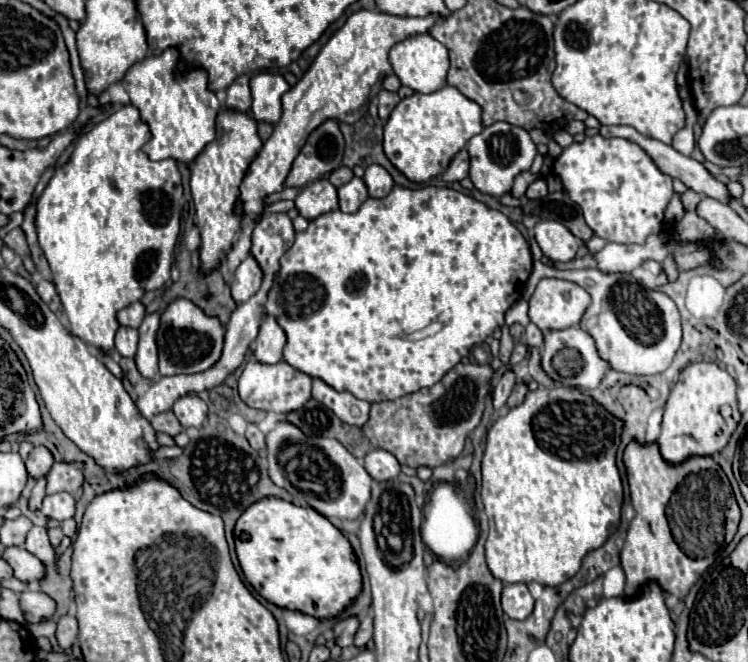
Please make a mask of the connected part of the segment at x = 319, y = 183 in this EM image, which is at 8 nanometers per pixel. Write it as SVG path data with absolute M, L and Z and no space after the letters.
M322 178L308 184L294 202L298 212L306 220L312 220L312 218L318 218L320 214L338 210L338 192L326 178Z

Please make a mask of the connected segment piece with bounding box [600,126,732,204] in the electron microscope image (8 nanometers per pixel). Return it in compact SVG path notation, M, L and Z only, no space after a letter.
M600 126L600 134L602 134L604 138L614 138L614 136L620 136L620 138L626 138L626 140L636 142L640 148L644 148L644 150L648 152L648 156L654 160L654 164L656 164L656 166L658 166L662 172L666 172L668 176L682 180L682 182L684 182L688 188L696 190L698 194L704 194L704 196L716 198L718 202L730 204L732 194L730 194L728 186L726 186L724 182L720 182L716 176L712 176L712 174L710 174L710 172L708 172L708 170L702 166L702 162L698 162L698 160L694 160L694 158L690 158L690 156L680 154L680 152L678 152L678 150L674 150L670 144L656 142L654 138L648 138L648 136L640 134L640 132L638 132L638 130L634 130L632 126Z

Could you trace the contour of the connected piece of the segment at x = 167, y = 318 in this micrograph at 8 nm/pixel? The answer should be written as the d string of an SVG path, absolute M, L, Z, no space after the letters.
M178 298L164 308L164 316L160 320L158 330L158 352L160 352L160 374L198 374L212 368L222 354L224 348L224 326L216 322L216 318L208 316L202 308L186 298Z

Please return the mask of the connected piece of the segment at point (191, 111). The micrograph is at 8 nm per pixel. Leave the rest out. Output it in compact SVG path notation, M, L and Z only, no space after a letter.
M168 48L160 56L148 56L126 72L122 84L130 96L130 102L140 110L142 120L150 126L152 140L146 142L144 152L152 160L174 158L188 164L204 150L208 142L214 140L214 124L220 102L214 92L208 90L208 76L202 68L192 66L184 72L176 72L178 58L178 48Z

